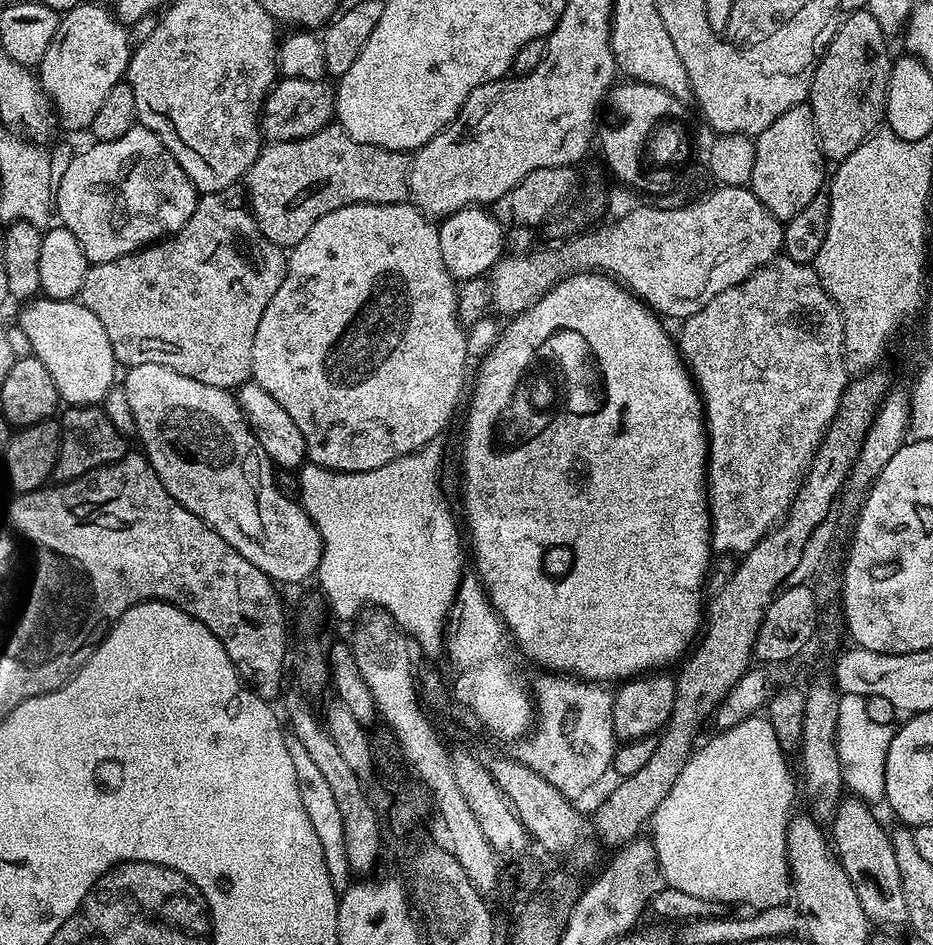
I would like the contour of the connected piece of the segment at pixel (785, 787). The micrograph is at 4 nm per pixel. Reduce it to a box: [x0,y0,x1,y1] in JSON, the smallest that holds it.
[650,714,794,910]

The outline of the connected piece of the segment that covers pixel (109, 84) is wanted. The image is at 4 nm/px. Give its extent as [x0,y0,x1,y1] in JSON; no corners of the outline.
[38,2,133,132]

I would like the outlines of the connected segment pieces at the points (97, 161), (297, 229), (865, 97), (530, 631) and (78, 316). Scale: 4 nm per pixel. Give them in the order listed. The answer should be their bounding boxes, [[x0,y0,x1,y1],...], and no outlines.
[[54,126,198,265],[246,126,410,250],[807,10,893,161],[460,271,714,682],[18,296,118,407]]

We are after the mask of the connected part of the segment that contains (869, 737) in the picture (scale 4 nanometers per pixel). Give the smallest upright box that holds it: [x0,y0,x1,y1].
[836,695,894,806]

